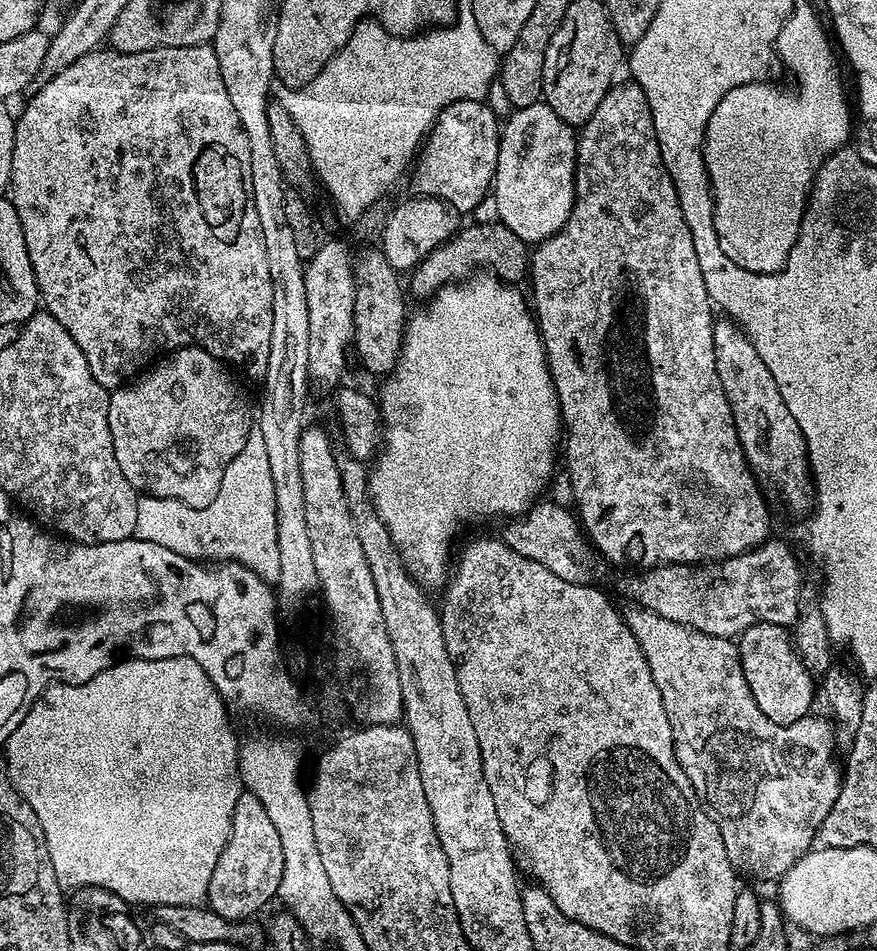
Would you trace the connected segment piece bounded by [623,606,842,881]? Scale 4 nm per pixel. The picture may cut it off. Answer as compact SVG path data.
M632 606L629 612L625 611L623 613L623 617L624 621L628 623L628 629L634 634L637 642L640 643L642 654L650 666L650 674L662 694L662 706L666 710L666 718L670 718L672 748L676 751L676 757L686 774L686 778L690 778L690 782L700 799L701 806L706 810L706 814L710 814L710 818L718 826L718 834L722 834L722 846L726 846L726 858L730 858L732 867L736 869L737 873L744 875L745 872L746 875L757 876L760 880L773 879L772 881L775 881L783 876L784 871L794 861L805 856L813 847L820 830L820 824L826 818L826 814L830 814L830 806L834 806L834 802L840 793L842 768L838 760L836 764L838 749L833 721L828 718L823 720L822 717L816 716L817 714L809 714L798 722L790 722L789 724L770 722L770 718L766 718L766 714L762 714L762 710L758 710L758 702L754 702L754 694L750 694L746 674L740 665L740 649L735 639L726 636L702 634L698 630L686 627L685 624L670 622L656 612L649 610L649 608L639 606Z

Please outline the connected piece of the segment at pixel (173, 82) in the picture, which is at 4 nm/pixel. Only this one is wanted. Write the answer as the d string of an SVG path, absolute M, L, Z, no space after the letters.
M211 44L155 48L134 54L104 51L97 50L78 58L78 62L66 66L62 74L39 85L28 105L15 117L10 199L14 210L18 210L18 222L22 222L22 234L26 238L26 250L30 254L30 266L34 266L43 307L66 326L66 334L78 342L78 350L82 350L90 374L109 390L131 381L161 354L189 346L205 348L217 360L229 366L237 364L248 376L263 378L266 362L256 362L246 352L244 338L270 340L270 309L274 294L266 262L266 242L262 242L250 186L250 142L246 142L230 94L226 94L226 82L222 82L222 70L218 70L218 54L214 54Z

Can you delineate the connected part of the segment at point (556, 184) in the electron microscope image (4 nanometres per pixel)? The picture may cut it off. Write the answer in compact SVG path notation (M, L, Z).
M543 102L515 109L511 114L500 129L498 166L490 192L496 195L499 223L514 230L525 244L535 246L558 234L570 218L576 197L578 132Z

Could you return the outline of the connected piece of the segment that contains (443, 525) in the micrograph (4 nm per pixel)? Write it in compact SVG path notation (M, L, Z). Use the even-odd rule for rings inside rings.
M473 274L466 280L443 285L435 296L427 301L425 308L407 317L404 326L404 342L400 345L400 356L396 366L383 377L378 396L378 411L382 424L382 447L374 457L368 474L368 495L378 518L390 532L394 546L404 560L404 567L413 580L424 590L439 589L450 575L450 556L452 539L463 524L472 524L475 520L484 520L487 516L515 518L527 513L533 504L541 499L540 491L553 483L558 460L556 443L562 440L562 419L560 417L560 398L548 369L548 358L544 352L544 339L540 336L540 326L536 322L529 301L519 292L519 287L499 280L491 274Z

